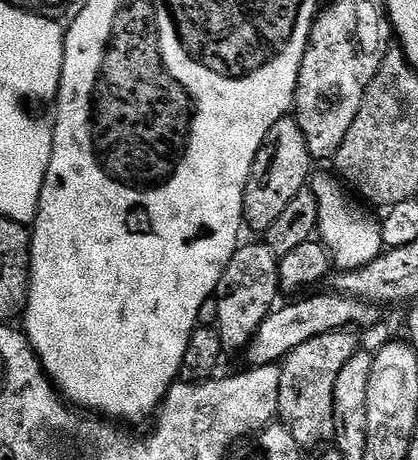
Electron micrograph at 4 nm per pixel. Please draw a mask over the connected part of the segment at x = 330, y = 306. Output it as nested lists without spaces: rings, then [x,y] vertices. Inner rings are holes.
[[[338,292],[330,293],[327,296],[307,300],[291,300],[288,301],[291,302],[288,306],[280,305],[272,310],[271,315],[265,320],[265,324],[261,324],[261,328],[257,328],[253,340],[247,345],[246,365],[248,367],[273,366],[282,363],[287,354],[293,352],[293,348],[305,344],[305,340],[313,340],[313,336],[321,336],[334,330],[356,328],[355,326],[371,326],[378,320],[380,311],[376,307]]]

